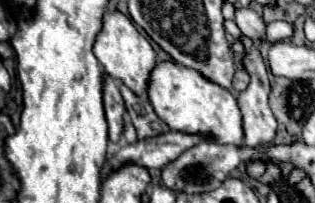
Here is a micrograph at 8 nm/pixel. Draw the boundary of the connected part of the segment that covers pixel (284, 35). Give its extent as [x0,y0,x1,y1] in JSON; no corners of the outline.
[262,21,292,43]

